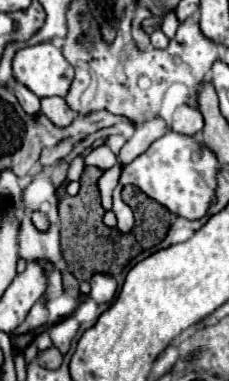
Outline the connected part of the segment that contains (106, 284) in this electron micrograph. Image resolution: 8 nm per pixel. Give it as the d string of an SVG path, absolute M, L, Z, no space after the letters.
M96 274L96 276L92 276L90 286L92 286L90 298L92 298L96 304L106 304L106 302L112 302L112 298L116 296L118 282L116 282L114 276Z

